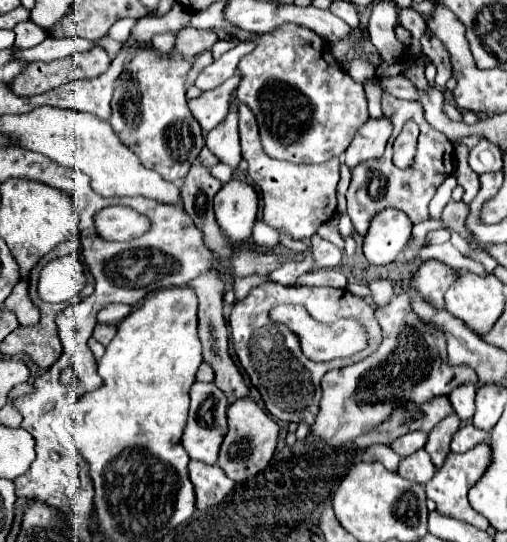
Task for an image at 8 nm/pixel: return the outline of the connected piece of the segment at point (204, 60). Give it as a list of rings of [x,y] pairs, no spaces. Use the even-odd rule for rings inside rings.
[[[206,51],[206,53],[200,53],[196,59],[194,59],[194,65],[192,65],[192,69],[190,69],[190,73],[188,73],[188,79],[186,79],[186,85],[190,85],[190,83],[194,83],[196,81],[196,77],[198,77],[198,73],[204,69],[204,67],[208,67],[210,63],[214,61],[214,57],[212,57],[212,51]]]

